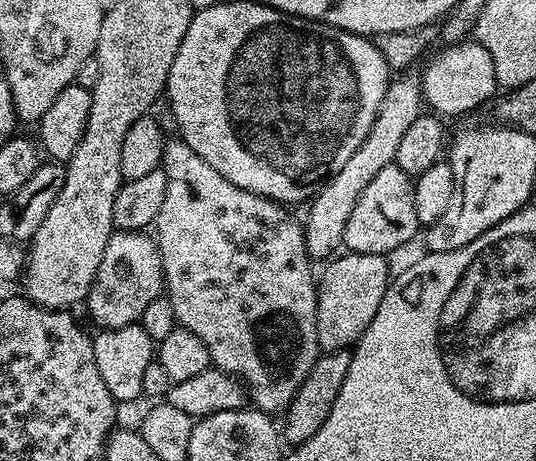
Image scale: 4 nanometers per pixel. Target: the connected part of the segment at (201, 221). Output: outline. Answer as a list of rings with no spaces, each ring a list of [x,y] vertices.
[[[169,139],[165,143],[165,154],[161,156],[161,163],[168,177],[167,195],[163,199],[163,207],[159,211],[155,222],[155,240],[161,250],[161,267],[165,270],[164,292],[169,298],[171,307],[175,307],[175,315],[180,328],[189,329],[203,343],[209,352],[210,362],[224,373],[230,373],[238,381],[247,386],[247,397],[256,408],[270,415],[284,414],[290,403],[295,399],[296,392],[303,386],[308,373],[315,367],[319,354],[322,352],[321,344],[317,338],[317,281],[315,269],[311,266],[311,258],[305,250],[305,231],[302,222],[292,217],[290,210],[277,201],[267,199],[263,195],[255,195],[251,191],[243,191],[235,187],[207,159],[195,155],[191,147],[180,139]]]

